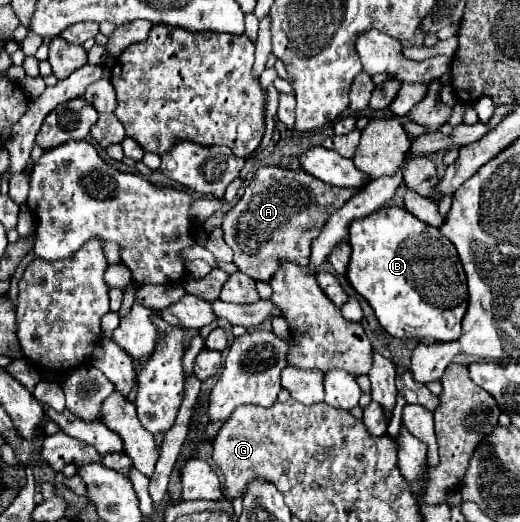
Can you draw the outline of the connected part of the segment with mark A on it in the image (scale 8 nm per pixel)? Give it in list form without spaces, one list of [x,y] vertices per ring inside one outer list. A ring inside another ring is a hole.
[[[276,166],[258,168],[246,186],[242,200],[228,210],[222,220],[224,240],[234,250],[234,264],[240,272],[260,282],[272,278],[280,260],[308,266],[310,244],[320,234],[326,216],[342,208],[354,194],[354,188],[324,184],[302,170],[282,170]],[[310,224],[314,224],[312,230],[308,230]]]

